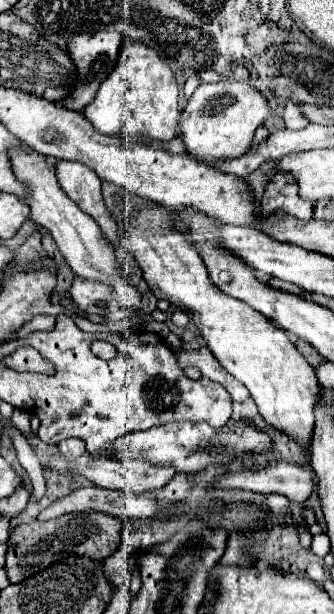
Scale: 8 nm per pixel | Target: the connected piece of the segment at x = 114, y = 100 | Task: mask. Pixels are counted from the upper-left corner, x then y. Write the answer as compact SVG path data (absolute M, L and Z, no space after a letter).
M125 38L119 52L119 62L107 80L99 86L95 98L83 110L85 118L101 134L131 134L131 136L149 136L155 140L171 140L179 124L179 106L177 106L179 86L173 70L159 58L153 48L139 44L139 40Z

